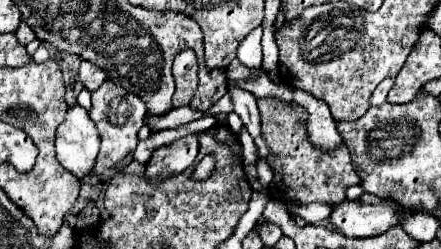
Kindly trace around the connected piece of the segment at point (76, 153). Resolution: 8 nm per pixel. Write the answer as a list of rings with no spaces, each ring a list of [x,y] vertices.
[[[72,104],[66,110],[64,122],[56,130],[56,156],[68,172],[76,178],[90,174],[100,148],[100,136],[96,124],[80,104]]]

